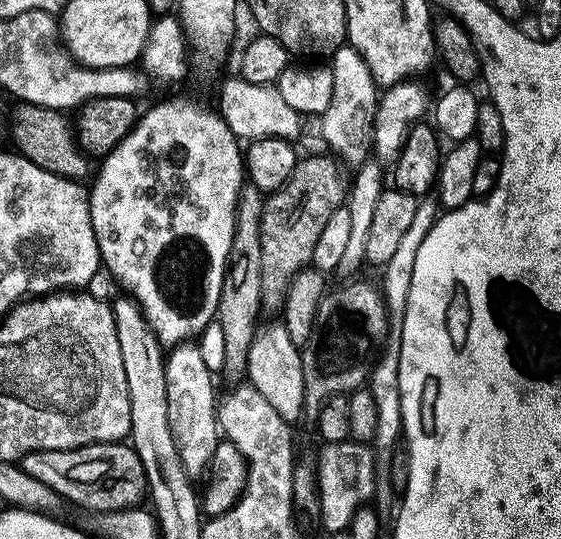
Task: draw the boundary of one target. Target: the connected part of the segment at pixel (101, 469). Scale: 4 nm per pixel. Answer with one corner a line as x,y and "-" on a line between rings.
103,442
101,446
87,446
70,452
34,452
21,458
18,466
27,476
33,477
39,483
53,489
65,503
73,502
84,510
89,510
92,516
106,513
116,513
119,510
130,510
141,505
143,498
149,493
148,477
144,471
142,460
128,444
113,444

